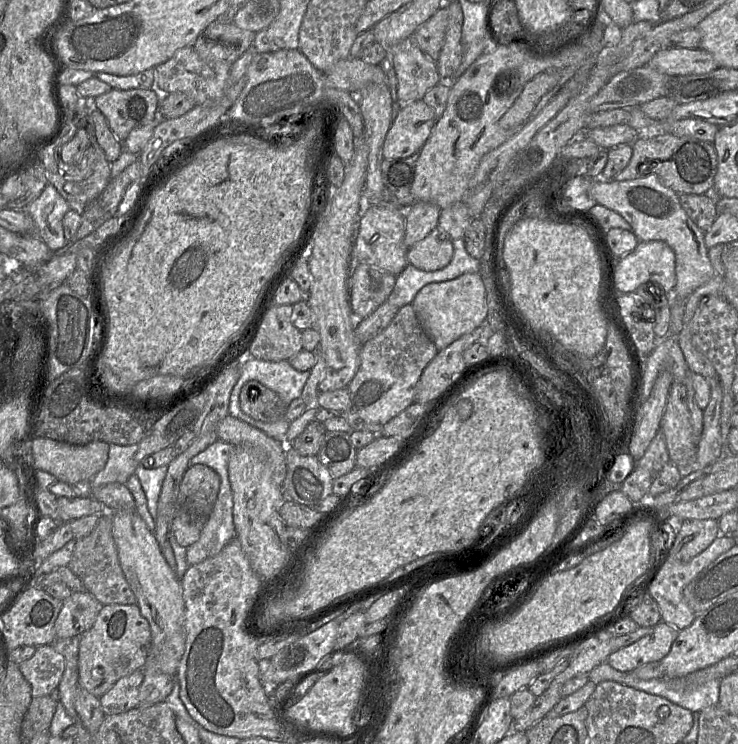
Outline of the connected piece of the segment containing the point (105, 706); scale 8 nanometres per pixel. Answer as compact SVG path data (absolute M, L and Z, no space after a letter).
M136 670L119 679L110 690L102 695L99 700L105 715L121 714L137 707L143 678L143 670Z

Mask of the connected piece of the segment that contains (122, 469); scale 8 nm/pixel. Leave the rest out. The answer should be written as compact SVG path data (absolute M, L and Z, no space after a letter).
M109 444L108 459L105 467L91 480L93 488L100 488L109 483L125 484L139 465L134 460L134 454L138 450L138 444L122 446Z

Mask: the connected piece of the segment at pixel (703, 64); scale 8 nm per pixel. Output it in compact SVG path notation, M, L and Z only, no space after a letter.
M668 47L658 51L648 65L669 76L705 74L719 67L709 52L701 48L680 47Z

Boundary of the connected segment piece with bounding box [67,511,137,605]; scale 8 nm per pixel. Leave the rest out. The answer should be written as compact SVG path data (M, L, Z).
M109 511L101 514L97 525L88 536L76 541L72 559L67 566L82 580L85 590L102 605L137 604L137 598L129 587L119 563L112 535L112 513Z

